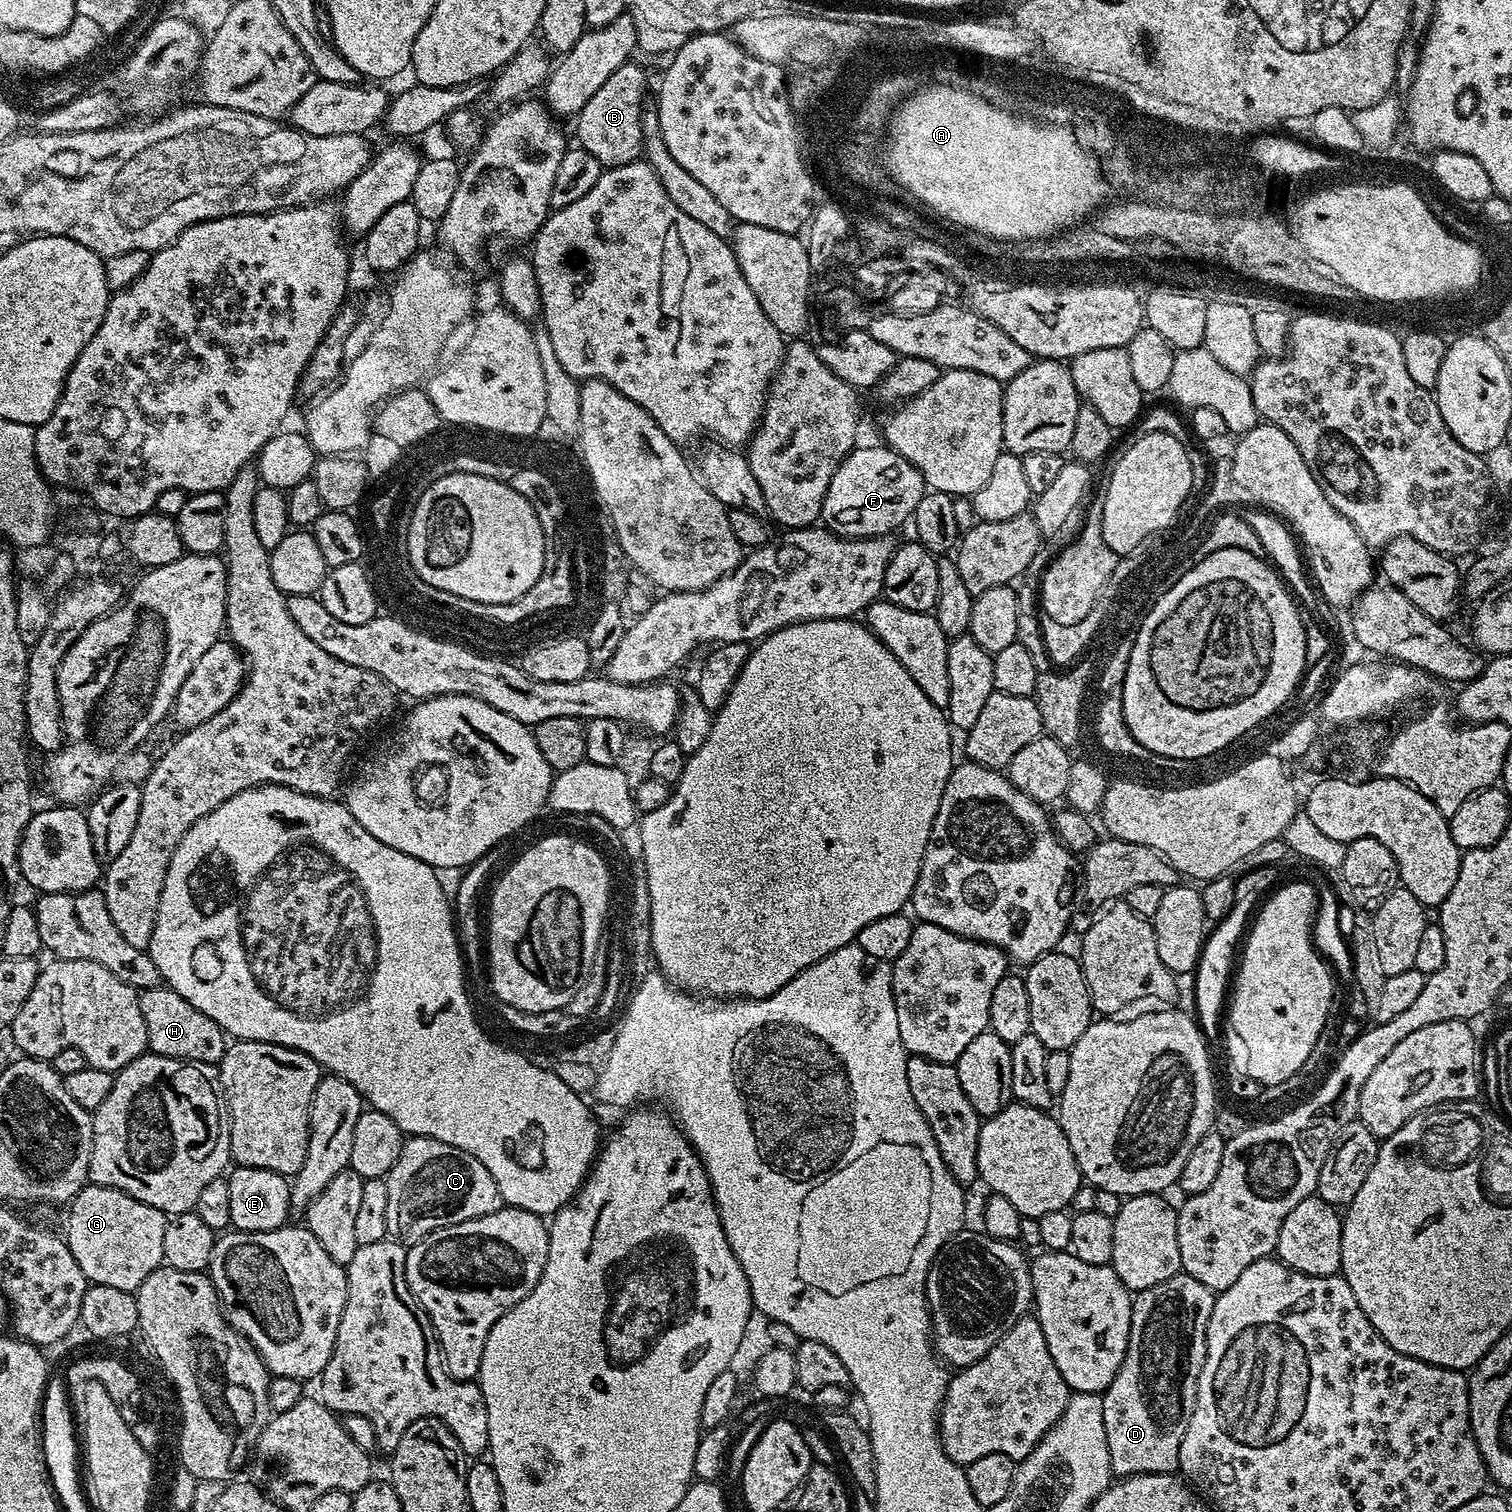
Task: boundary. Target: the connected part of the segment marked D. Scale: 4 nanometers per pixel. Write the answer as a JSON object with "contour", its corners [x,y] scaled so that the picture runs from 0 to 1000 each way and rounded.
{"contour":[[[782,840],[771,845],[771,848],[766,848],[766,851],[751,855],[745,896],[737,914],[729,921],[729,940],[731,940],[731,956],[734,956],[736,977],[775,975],[780,972],[782,951],[790,933],[792,909],[798,898],[798,877],[804,858],[805,855]]]}

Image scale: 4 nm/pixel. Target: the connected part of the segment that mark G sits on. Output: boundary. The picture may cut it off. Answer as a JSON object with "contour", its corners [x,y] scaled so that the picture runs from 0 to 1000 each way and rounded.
{"contour":[[[59,782],[44,797],[44,801],[45,826],[60,849],[89,855],[91,851],[108,836],[107,818],[112,805],[107,800],[97,798],[97,795],[91,795],[91,792],[77,786]]]}

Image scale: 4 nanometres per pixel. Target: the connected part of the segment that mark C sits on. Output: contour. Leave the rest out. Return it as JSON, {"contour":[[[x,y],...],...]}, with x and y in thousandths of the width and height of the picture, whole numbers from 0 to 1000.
{"contour":[[[281,751],[268,753],[266,763],[263,763],[263,769],[261,769],[255,780],[257,817],[270,824],[276,822],[283,815],[319,806],[332,796],[324,774],[316,766]]]}

